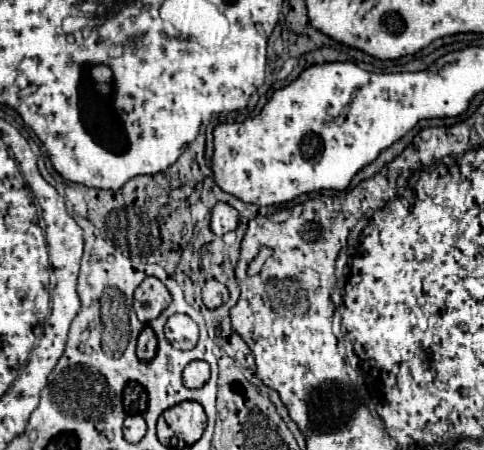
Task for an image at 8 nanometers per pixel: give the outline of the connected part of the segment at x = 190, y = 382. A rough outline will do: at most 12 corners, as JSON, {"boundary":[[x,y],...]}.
{"boundary":[[193,360],[183,370],[187,388],[201,388],[209,380],[209,364]]}

